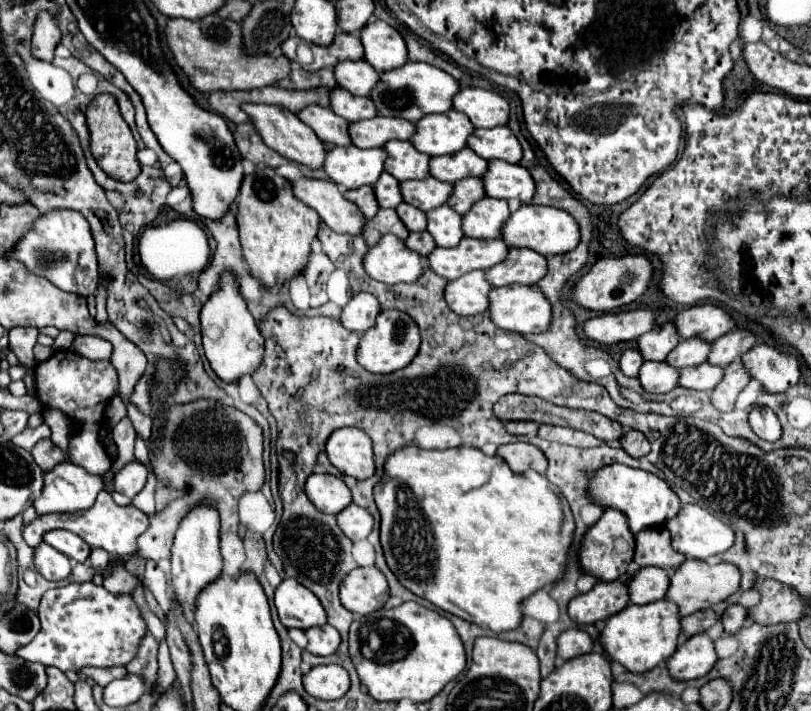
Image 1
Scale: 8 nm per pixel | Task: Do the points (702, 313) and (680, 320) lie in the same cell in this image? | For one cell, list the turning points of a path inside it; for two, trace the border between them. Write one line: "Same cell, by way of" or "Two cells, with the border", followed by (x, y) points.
Same cell, by way of (691, 312)

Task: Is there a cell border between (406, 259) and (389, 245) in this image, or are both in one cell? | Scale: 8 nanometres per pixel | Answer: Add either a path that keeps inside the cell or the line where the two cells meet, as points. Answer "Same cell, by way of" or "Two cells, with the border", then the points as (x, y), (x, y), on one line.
Same cell, by way of (393, 258)

